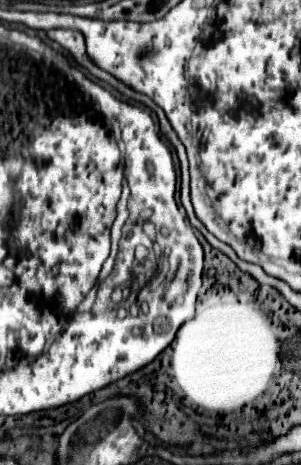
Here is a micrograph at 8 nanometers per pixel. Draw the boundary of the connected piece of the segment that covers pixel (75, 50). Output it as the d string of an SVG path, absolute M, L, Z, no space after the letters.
M54 29L54 31L48 31L48 37L52 41L56 41L60 47L64 47L71 56L75 59L76 63L80 63L82 67L86 67L94 77L106 81L108 85L112 85L114 89L126 93L128 87L122 85L120 81L116 81L112 75L108 75L106 71L100 71L92 61L90 57L86 55L86 43L84 43L84 35L80 31L68 31L68 29Z

